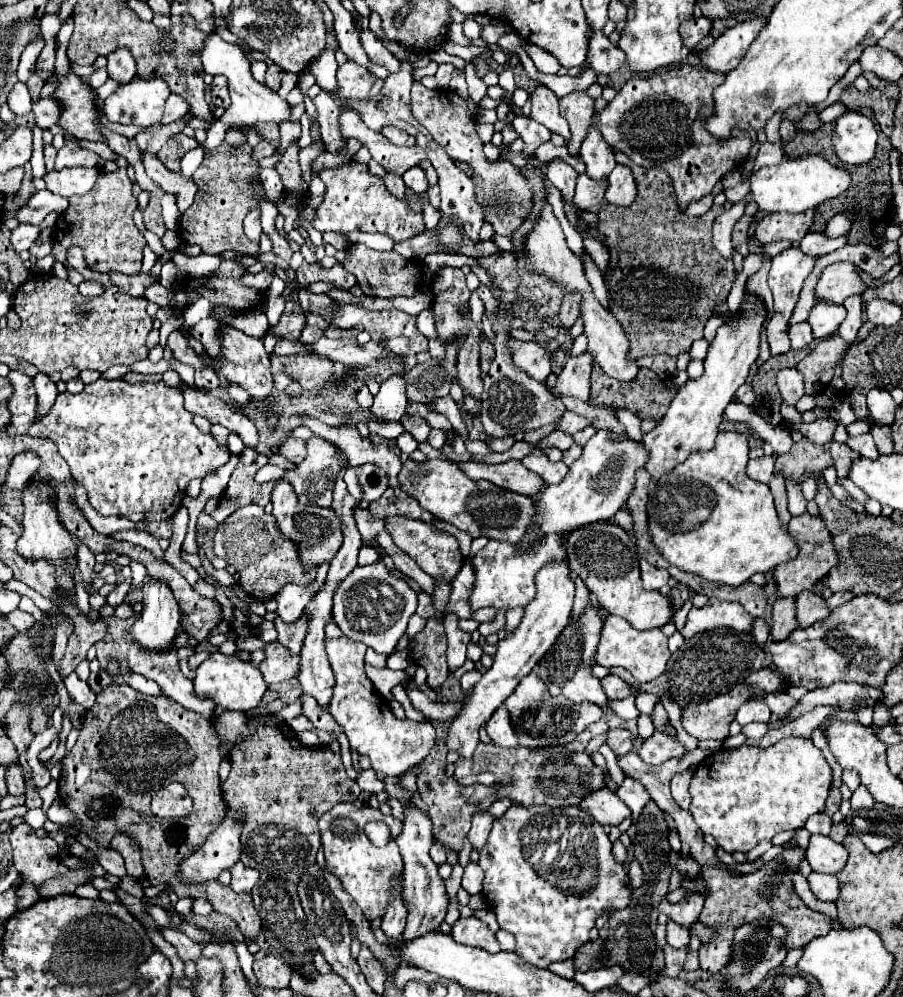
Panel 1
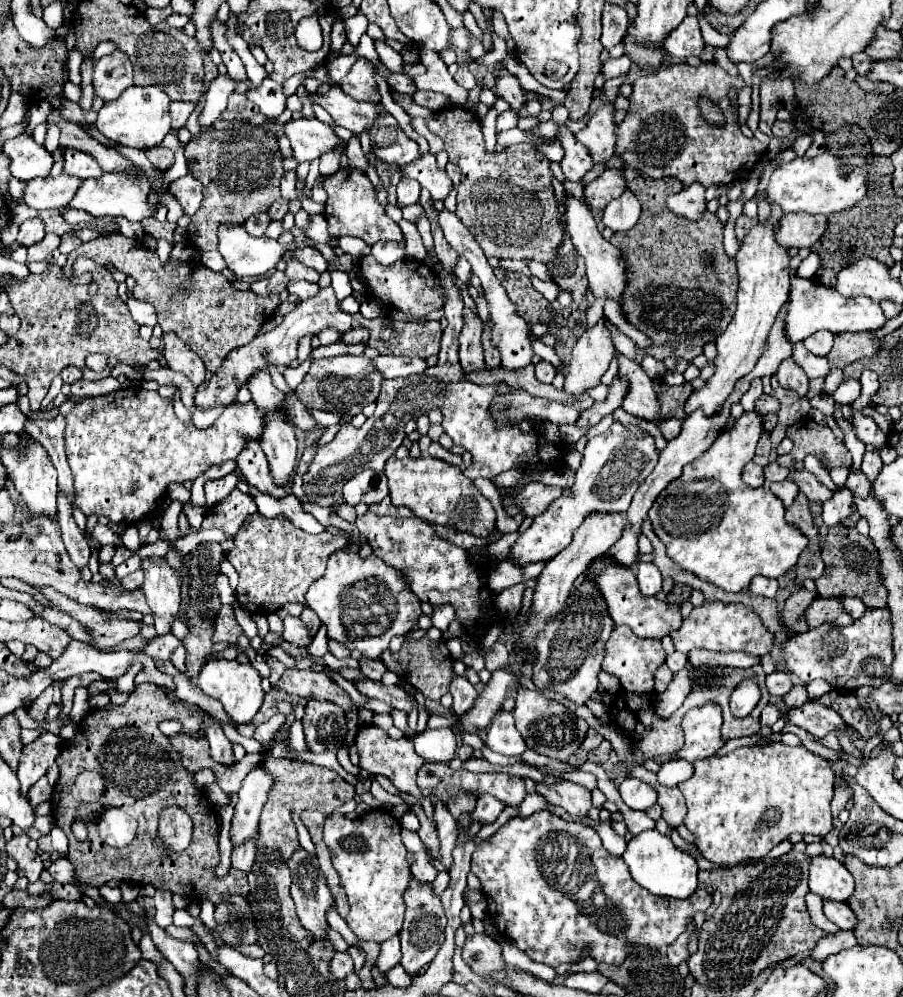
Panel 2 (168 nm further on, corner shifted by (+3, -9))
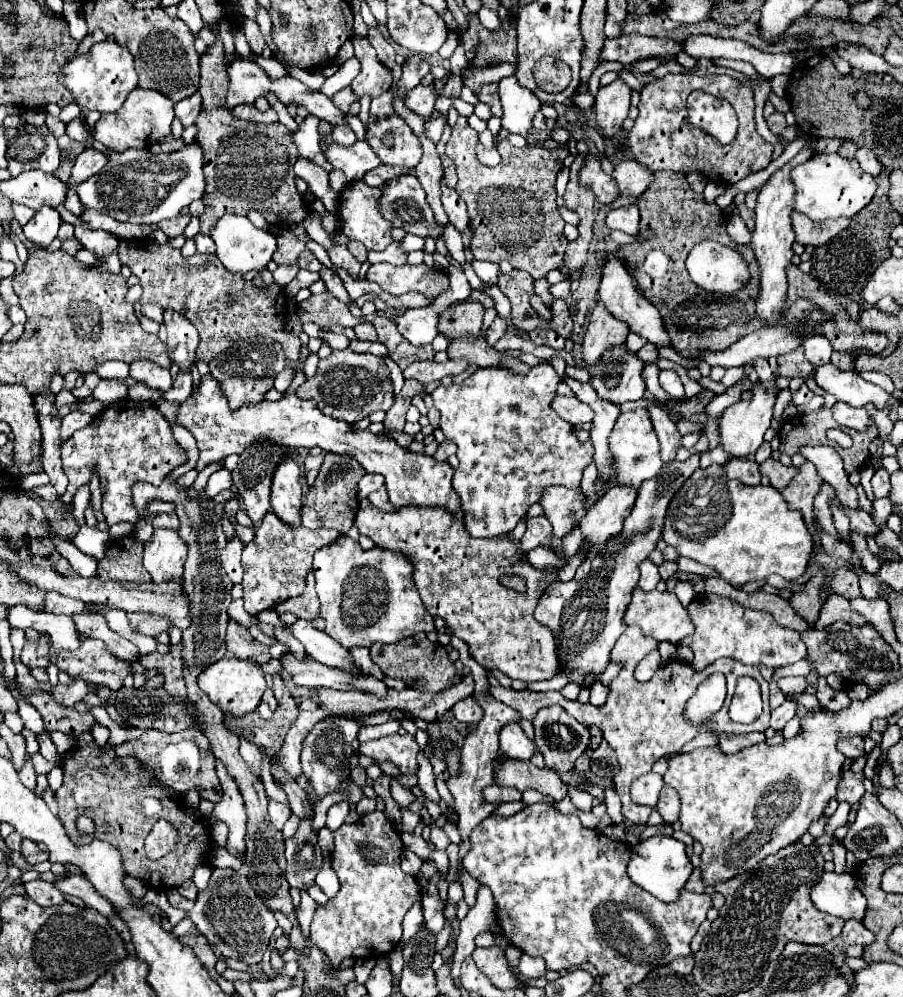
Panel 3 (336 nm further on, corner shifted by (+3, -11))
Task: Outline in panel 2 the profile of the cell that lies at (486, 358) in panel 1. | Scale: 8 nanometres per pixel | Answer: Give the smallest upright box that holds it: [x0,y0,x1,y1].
[483,323,499,369]

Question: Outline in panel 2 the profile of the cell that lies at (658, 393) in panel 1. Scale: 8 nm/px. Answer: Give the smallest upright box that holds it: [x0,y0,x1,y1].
[653,379,693,419]

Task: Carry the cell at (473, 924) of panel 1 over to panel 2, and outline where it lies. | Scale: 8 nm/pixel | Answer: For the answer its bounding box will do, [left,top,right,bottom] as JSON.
[463,933,503,977]

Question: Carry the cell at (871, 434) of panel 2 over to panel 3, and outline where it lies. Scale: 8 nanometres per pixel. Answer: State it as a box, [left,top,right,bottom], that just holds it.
[831,401,869,431]

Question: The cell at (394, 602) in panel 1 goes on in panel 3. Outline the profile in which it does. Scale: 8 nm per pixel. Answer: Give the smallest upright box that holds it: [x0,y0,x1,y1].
[313,535,435,649]

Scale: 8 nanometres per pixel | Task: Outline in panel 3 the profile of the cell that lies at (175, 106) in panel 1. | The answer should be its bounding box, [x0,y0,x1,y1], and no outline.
[175,93,201,127]

